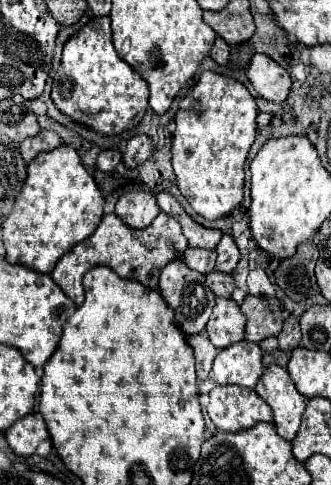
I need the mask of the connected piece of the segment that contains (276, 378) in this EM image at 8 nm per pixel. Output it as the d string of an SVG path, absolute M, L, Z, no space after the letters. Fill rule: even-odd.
M271 364L261 374L255 392L273 408L273 422L279 436L293 440L299 430L307 398L297 392L289 372L277 364Z

